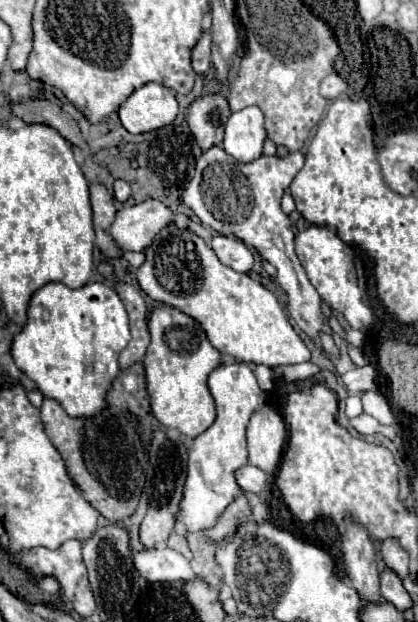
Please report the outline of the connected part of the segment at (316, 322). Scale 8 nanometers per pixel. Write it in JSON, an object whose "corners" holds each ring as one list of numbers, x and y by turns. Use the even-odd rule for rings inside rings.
{"corners":[[212,146,208,150,202,152,202,156,198,158,196,162,196,174,194,178,188,182,188,186,184,188,184,204,200,218,200,222,206,226,206,228,212,228,224,236,234,236,234,238,240,238,242,242,254,246,260,256,264,260,268,260,270,264,276,266,278,274,276,274,276,282,280,284,280,288,288,294,288,312,290,312,290,318,294,320,294,324,318,346,322,348,322,342,320,342,320,332,322,332,322,310,320,310,320,296,316,292,316,288,310,284,310,280,306,278,306,272,300,264,300,260,296,258,294,254,294,232,292,232,292,224,288,220,288,216,282,212,280,208,280,200,284,196,284,190,292,184,294,176,300,172,300,168,304,166,304,154,302,152,294,152,294,154,288,154,286,158,278,158,278,156,266,156,262,154,260,158,244,164,244,162,238,162,234,160,230,154,224,152,222,146]]}

